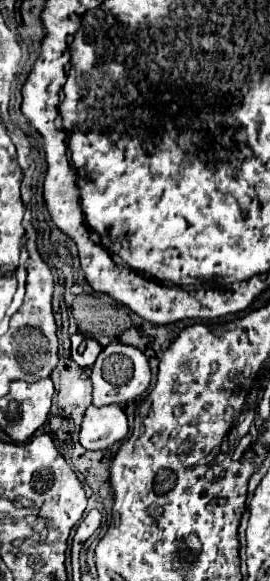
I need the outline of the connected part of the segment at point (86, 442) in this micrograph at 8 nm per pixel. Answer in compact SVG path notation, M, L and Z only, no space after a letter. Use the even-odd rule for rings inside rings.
M89 406L79 430L79 442L85 450L107 450L127 434L127 416L119 406Z

